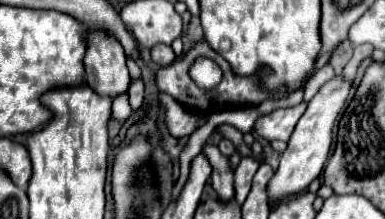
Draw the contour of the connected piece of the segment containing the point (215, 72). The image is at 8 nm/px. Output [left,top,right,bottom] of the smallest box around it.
[189,57,222,90]

